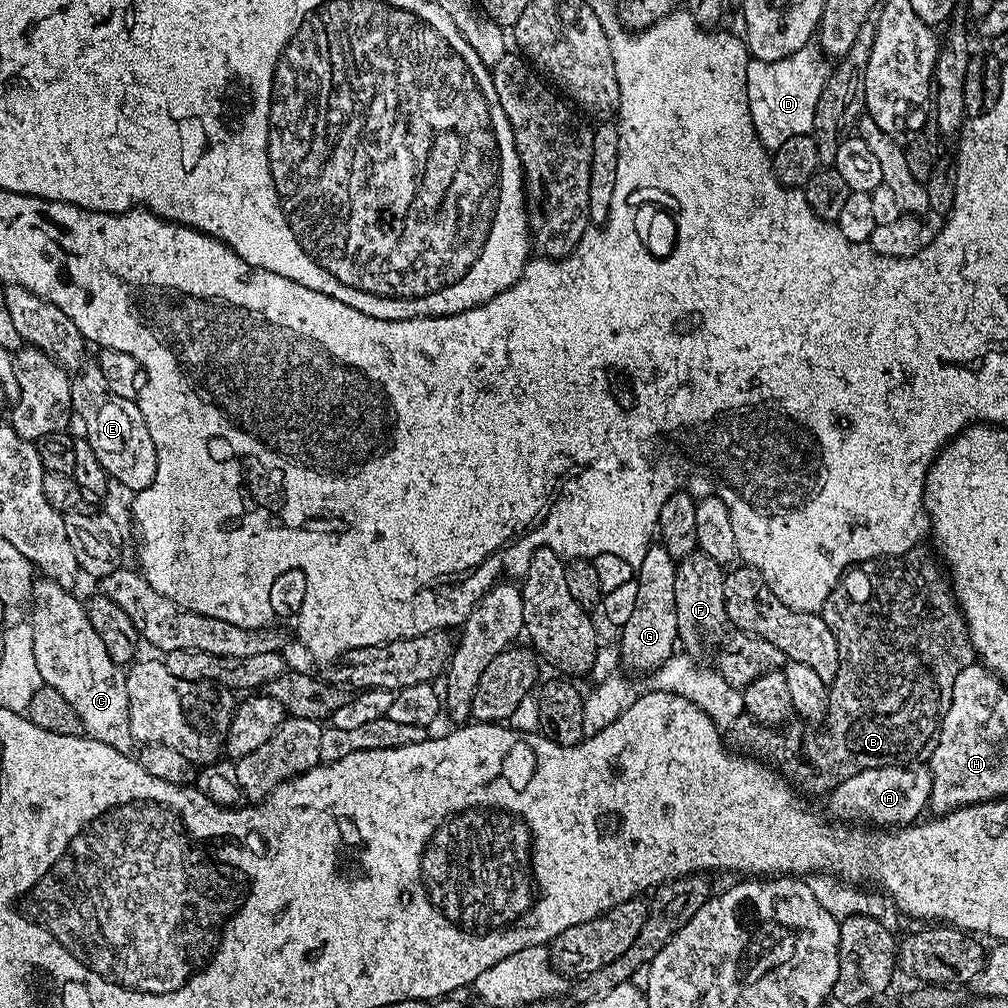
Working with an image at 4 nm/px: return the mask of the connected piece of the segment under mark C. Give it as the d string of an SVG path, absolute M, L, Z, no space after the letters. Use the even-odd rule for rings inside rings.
M52 580L41 581L35 585L34 592L44 600L37 602L30 619L34 630L34 658L38 661L41 681L70 702L81 718L85 733L92 739L106 742L106 746L114 746L119 752L131 753L134 741L128 717L125 669L106 654L102 638L94 634L94 626L90 626L90 618L86 618L84 604Z

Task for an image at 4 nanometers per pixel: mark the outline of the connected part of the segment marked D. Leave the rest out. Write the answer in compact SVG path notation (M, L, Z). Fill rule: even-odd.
M814 44L796 50L794 54L787 55L778 62L749 59L746 72L747 102L750 106L751 121L754 122L755 132L765 148L775 150L793 136L812 133L814 112L830 71L829 63L828 65L826 63L828 62L823 52Z

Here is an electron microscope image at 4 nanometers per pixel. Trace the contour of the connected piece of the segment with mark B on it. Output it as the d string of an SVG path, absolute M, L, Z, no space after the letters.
M917 546L906 550L901 556L886 556L878 560L866 560L863 564L857 564L845 571L840 581L836 583L836 589L828 596L824 604L822 615L826 626L834 634L838 642L838 674L830 681L827 689L828 712L826 719L826 731L832 735L832 744L836 744L836 756L840 760L848 760L848 764L856 764L856 768L881 768L882 766L912 766L923 758L931 757L936 748L936 733L940 731L940 724L944 720L946 710L952 701L952 687L954 678L966 666L970 666L976 659L976 651L968 637L968 624L964 620L964 614L960 611L960 603L956 601L956 593L952 591L949 577L945 569L938 563L931 547Z

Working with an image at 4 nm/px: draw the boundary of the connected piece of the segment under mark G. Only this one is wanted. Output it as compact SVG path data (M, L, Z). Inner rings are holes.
M653 546L646 550L639 568L635 569L635 582L638 586L638 598L634 601L634 610L630 618L619 629L620 660L628 668L639 674L652 672L677 651L678 618L674 606L674 578L677 561L662 546Z

